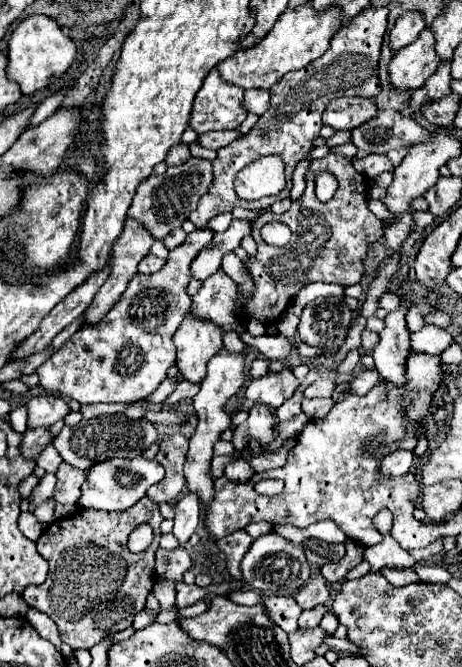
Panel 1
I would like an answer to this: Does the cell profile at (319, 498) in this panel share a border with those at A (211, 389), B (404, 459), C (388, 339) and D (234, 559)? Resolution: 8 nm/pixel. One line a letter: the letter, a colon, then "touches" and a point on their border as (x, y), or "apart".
A: touches (214, 495)
B: touches (385, 456)
C: touches (405, 375)
D: touches (229, 534)

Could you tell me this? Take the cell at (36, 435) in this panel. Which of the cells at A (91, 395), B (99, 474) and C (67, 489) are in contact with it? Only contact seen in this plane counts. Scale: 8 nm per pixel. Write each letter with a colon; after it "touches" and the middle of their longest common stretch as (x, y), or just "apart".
A: apart
B: apart
C: apart

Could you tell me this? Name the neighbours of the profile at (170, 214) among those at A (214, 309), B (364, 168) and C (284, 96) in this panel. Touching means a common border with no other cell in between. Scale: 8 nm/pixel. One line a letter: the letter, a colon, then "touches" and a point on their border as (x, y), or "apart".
A: apart
B: apart
C: touches (207, 190)

